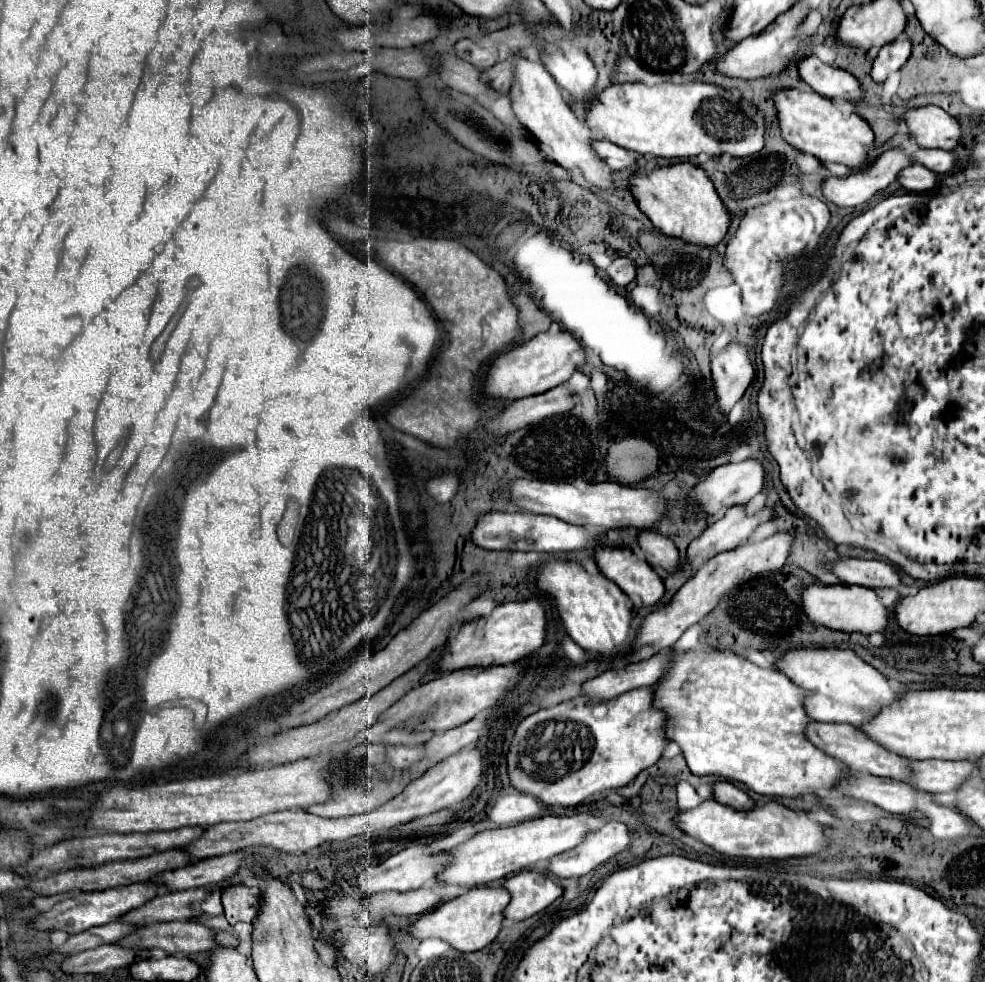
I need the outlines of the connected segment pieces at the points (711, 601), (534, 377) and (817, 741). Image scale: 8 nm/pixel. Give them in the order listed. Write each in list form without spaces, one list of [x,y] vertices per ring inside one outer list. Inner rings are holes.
[[[780,531],[780,533],[774,533],[772,537],[768,539],[762,539],[762,541],[754,541],[754,543],[746,543],[738,549],[732,549],[732,551],[724,551],[720,555],[716,555],[714,559],[710,559],[706,565],[702,565],[698,569],[698,573],[680,587],[680,591],[672,597],[672,601],[656,611],[652,611],[644,623],[642,623],[642,629],[640,629],[640,635],[634,643],[634,651],[632,651],[632,659],[624,659],[624,665],[626,663],[632,663],[632,661],[640,661],[640,659],[648,659],[668,647],[672,647],[680,635],[696,625],[702,617],[706,617],[712,609],[716,609],[726,595],[730,595],[738,585],[762,575],[762,573],[772,573],[772,571],[780,571],[788,557],[790,557],[790,551],[792,551],[792,545],[794,545],[794,539],[796,535],[790,533],[790,531]]]
[[[560,329],[560,331],[544,331],[530,339],[528,343],[516,345],[510,351],[502,353],[490,367],[488,377],[486,377],[486,395],[494,399],[522,399],[522,397],[532,397],[540,395],[544,391],[550,391],[552,387],[566,383],[576,371],[580,371],[586,363],[586,353],[584,349],[574,349],[574,337],[570,331]]]
[[[812,721],[808,725],[808,739],[816,747],[820,747],[828,755],[840,759],[842,763],[846,763],[850,769],[854,769],[858,773],[870,773],[870,775],[876,775],[876,777],[890,777],[890,779],[896,779],[896,781],[908,781],[910,775],[912,775],[912,769],[910,769],[912,761],[908,757],[888,751],[884,745],[872,741],[868,735],[864,735],[856,727],[848,727],[848,725],[842,725],[842,723]]]

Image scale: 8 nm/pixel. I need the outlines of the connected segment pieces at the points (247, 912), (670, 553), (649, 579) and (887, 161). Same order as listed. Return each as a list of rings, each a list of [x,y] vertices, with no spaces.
[[[234,885],[222,893],[224,915],[230,925],[236,925],[240,921],[252,923],[258,917],[262,903],[264,903],[264,897],[258,887]]]
[[[642,531],[638,535],[638,543],[642,547],[642,551],[646,553],[646,561],[652,567],[660,567],[666,573],[678,573],[682,569],[680,565],[680,553],[676,549],[676,545],[662,537],[656,531]]]
[[[598,547],[596,563],[634,603],[636,609],[652,607],[662,601],[666,589],[660,575],[628,547]]]
[[[888,149],[868,167],[850,173],[846,179],[828,177],[824,181],[824,195],[828,197],[828,201],[840,207],[858,207],[868,201],[876,191],[882,191],[892,181],[896,181],[898,173],[910,165],[914,165],[914,161],[904,149]]]

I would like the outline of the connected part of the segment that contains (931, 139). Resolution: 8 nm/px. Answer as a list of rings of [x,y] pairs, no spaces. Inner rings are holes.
[[[934,105],[910,109],[904,117],[900,117],[900,123],[906,125],[908,133],[920,147],[954,149],[962,139],[962,127],[956,117]]]

